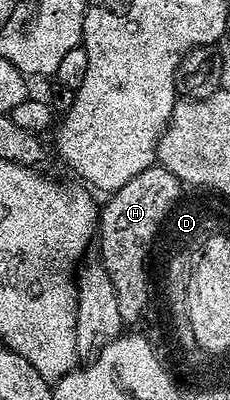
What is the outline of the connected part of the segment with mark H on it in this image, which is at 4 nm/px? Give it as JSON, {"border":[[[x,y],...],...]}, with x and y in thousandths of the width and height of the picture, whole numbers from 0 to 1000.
{"border":[[[691,425],[613,428],[613,438],[578,438],[543,468],[526,468],[461,495],[465,515],[443,515],[430,550],[422,555],[422,623],[430,613],[430,643],[448,675],[491,698],[491,728],[509,728],[509,758],[526,765],[526,798],[578,793],[604,780],[604,765],[622,763],[635,740],[635,703],[622,690],[622,638],[639,623],[639,605],[674,580],[674,565],[696,543],[722,533],[730,513],[743,513],[748,495],[765,488],[761,445],[726,440]]]}

